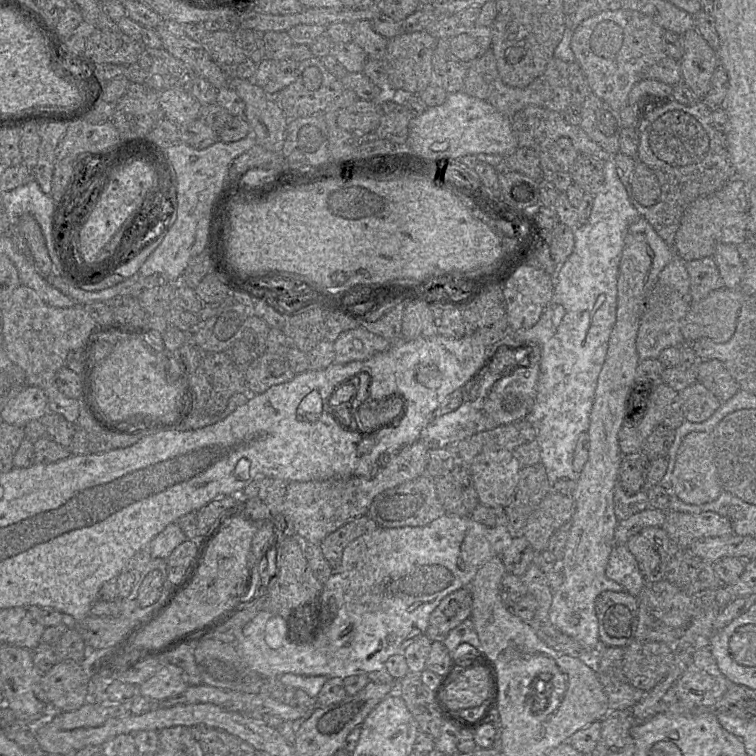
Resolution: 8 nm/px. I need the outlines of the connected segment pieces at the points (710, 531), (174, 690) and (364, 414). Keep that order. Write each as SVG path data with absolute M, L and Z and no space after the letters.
M667 510L663 528L677 548L688 548L702 538L733 534L732 521L713 511L691 514Z
M163 664L150 679L138 686L138 694L163 702L181 695L188 687L186 674L180 667Z
M391 396L382 402L368 402L373 407L365 409L365 402L356 411L358 431L361 433L371 433L385 425L397 426L403 417L405 402L401 396Z

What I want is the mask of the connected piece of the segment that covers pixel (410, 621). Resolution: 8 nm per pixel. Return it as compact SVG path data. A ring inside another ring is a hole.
M444 514L425 526L418 527L378 527L377 529L365 533L344 549L341 563L333 569L331 576L324 584L328 584L328 621L321 623L319 633L315 637L309 637L308 632L303 634L295 627L289 627L287 614L274 610L261 610L242 629L239 640L235 643L244 661L262 677L280 677L285 673L293 673L306 676L327 676L328 678L340 677L342 679L355 674L369 674L385 666L387 659L396 654L404 654L405 649L418 637L426 635L431 613L437 608L440 602L452 592L469 587L478 570L490 559L503 554L504 550L511 544L516 534L509 525L488 527L475 521L472 517Z

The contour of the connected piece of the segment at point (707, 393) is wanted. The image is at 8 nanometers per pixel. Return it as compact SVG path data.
M695 382L680 392L685 419L703 422L721 406L722 401L701 382Z

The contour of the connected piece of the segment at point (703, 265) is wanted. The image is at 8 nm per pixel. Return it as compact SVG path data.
M705 257L686 262L690 277L690 294L693 301L700 301L710 292L721 289L724 281L713 257Z

